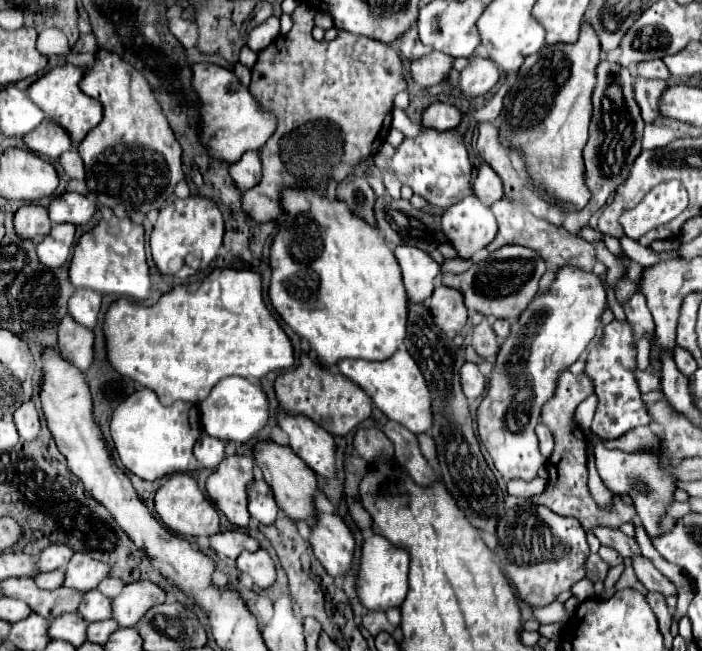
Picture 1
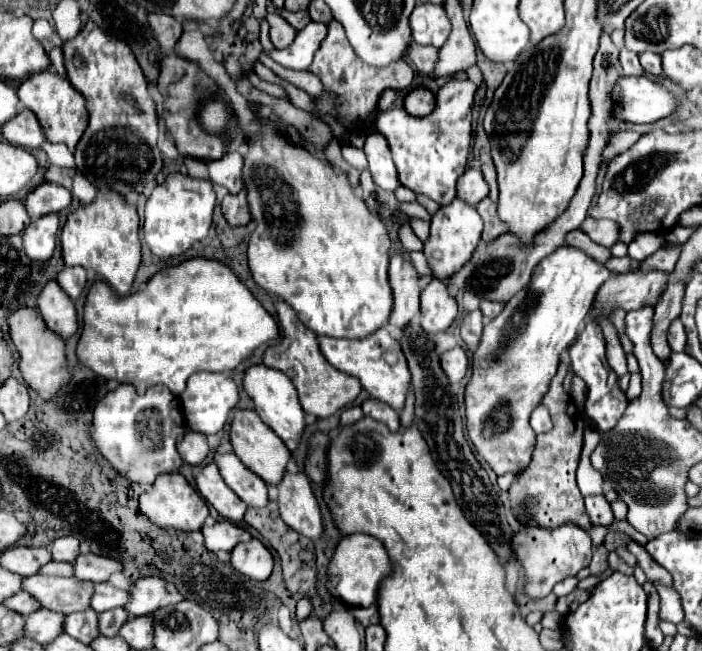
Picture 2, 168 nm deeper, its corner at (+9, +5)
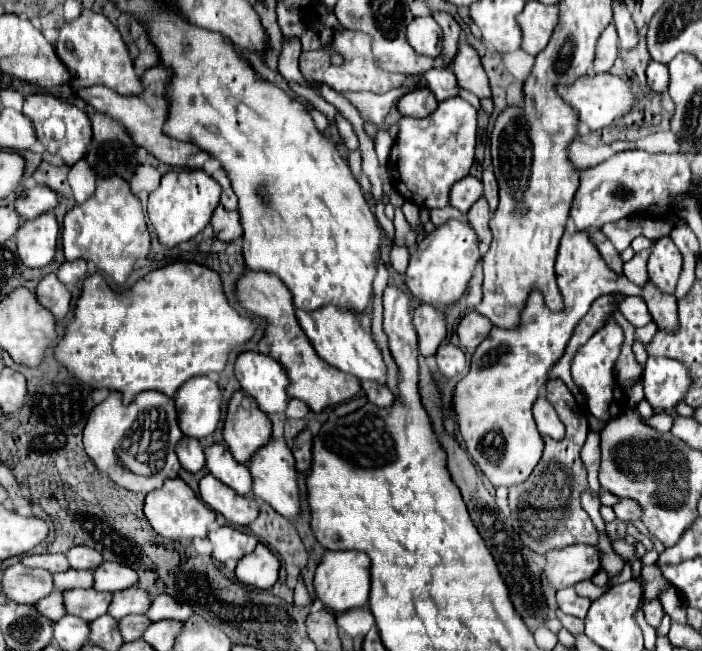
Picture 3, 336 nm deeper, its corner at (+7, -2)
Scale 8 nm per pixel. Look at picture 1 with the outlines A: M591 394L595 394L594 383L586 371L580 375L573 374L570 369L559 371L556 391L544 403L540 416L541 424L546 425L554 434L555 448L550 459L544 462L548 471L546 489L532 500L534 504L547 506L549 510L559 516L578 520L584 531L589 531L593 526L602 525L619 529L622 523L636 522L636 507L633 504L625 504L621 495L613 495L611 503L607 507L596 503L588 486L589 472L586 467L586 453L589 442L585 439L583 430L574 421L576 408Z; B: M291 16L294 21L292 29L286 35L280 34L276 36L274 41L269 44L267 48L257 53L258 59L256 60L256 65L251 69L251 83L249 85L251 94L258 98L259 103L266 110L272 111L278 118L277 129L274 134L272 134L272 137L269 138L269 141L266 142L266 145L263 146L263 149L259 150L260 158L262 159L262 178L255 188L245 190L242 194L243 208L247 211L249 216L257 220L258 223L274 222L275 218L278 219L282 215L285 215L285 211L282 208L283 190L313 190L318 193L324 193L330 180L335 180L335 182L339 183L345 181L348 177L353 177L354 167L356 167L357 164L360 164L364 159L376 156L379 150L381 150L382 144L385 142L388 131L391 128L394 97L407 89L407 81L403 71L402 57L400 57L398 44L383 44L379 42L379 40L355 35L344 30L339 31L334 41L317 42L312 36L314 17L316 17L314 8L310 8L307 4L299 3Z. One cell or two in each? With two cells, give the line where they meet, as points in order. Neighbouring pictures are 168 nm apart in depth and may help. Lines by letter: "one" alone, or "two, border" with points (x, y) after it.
A: one
B: one

